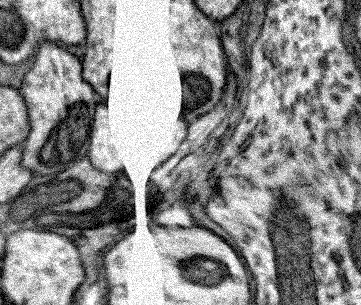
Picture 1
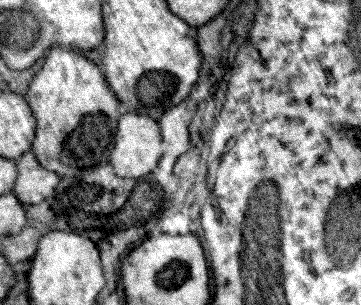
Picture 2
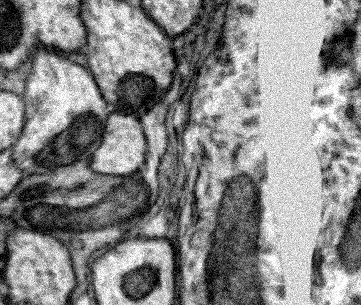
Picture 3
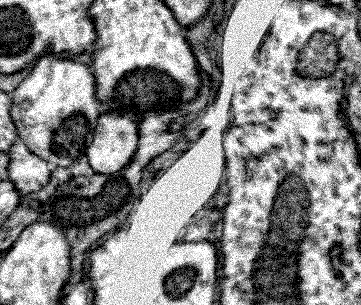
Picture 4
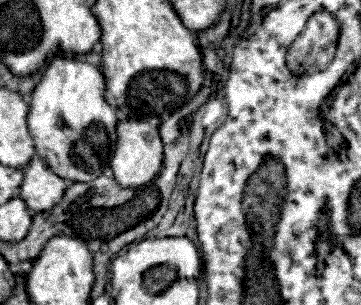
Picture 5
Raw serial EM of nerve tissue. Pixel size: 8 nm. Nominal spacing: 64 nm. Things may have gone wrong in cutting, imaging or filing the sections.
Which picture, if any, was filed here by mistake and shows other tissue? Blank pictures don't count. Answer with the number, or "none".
none

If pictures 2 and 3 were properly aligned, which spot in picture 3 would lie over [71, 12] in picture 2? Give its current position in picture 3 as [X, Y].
[51, 10]

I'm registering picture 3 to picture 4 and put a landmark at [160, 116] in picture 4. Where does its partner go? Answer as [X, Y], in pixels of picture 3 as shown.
[149, 115]

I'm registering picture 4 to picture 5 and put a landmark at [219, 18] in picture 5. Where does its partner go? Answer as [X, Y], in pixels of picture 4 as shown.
[206, 13]

